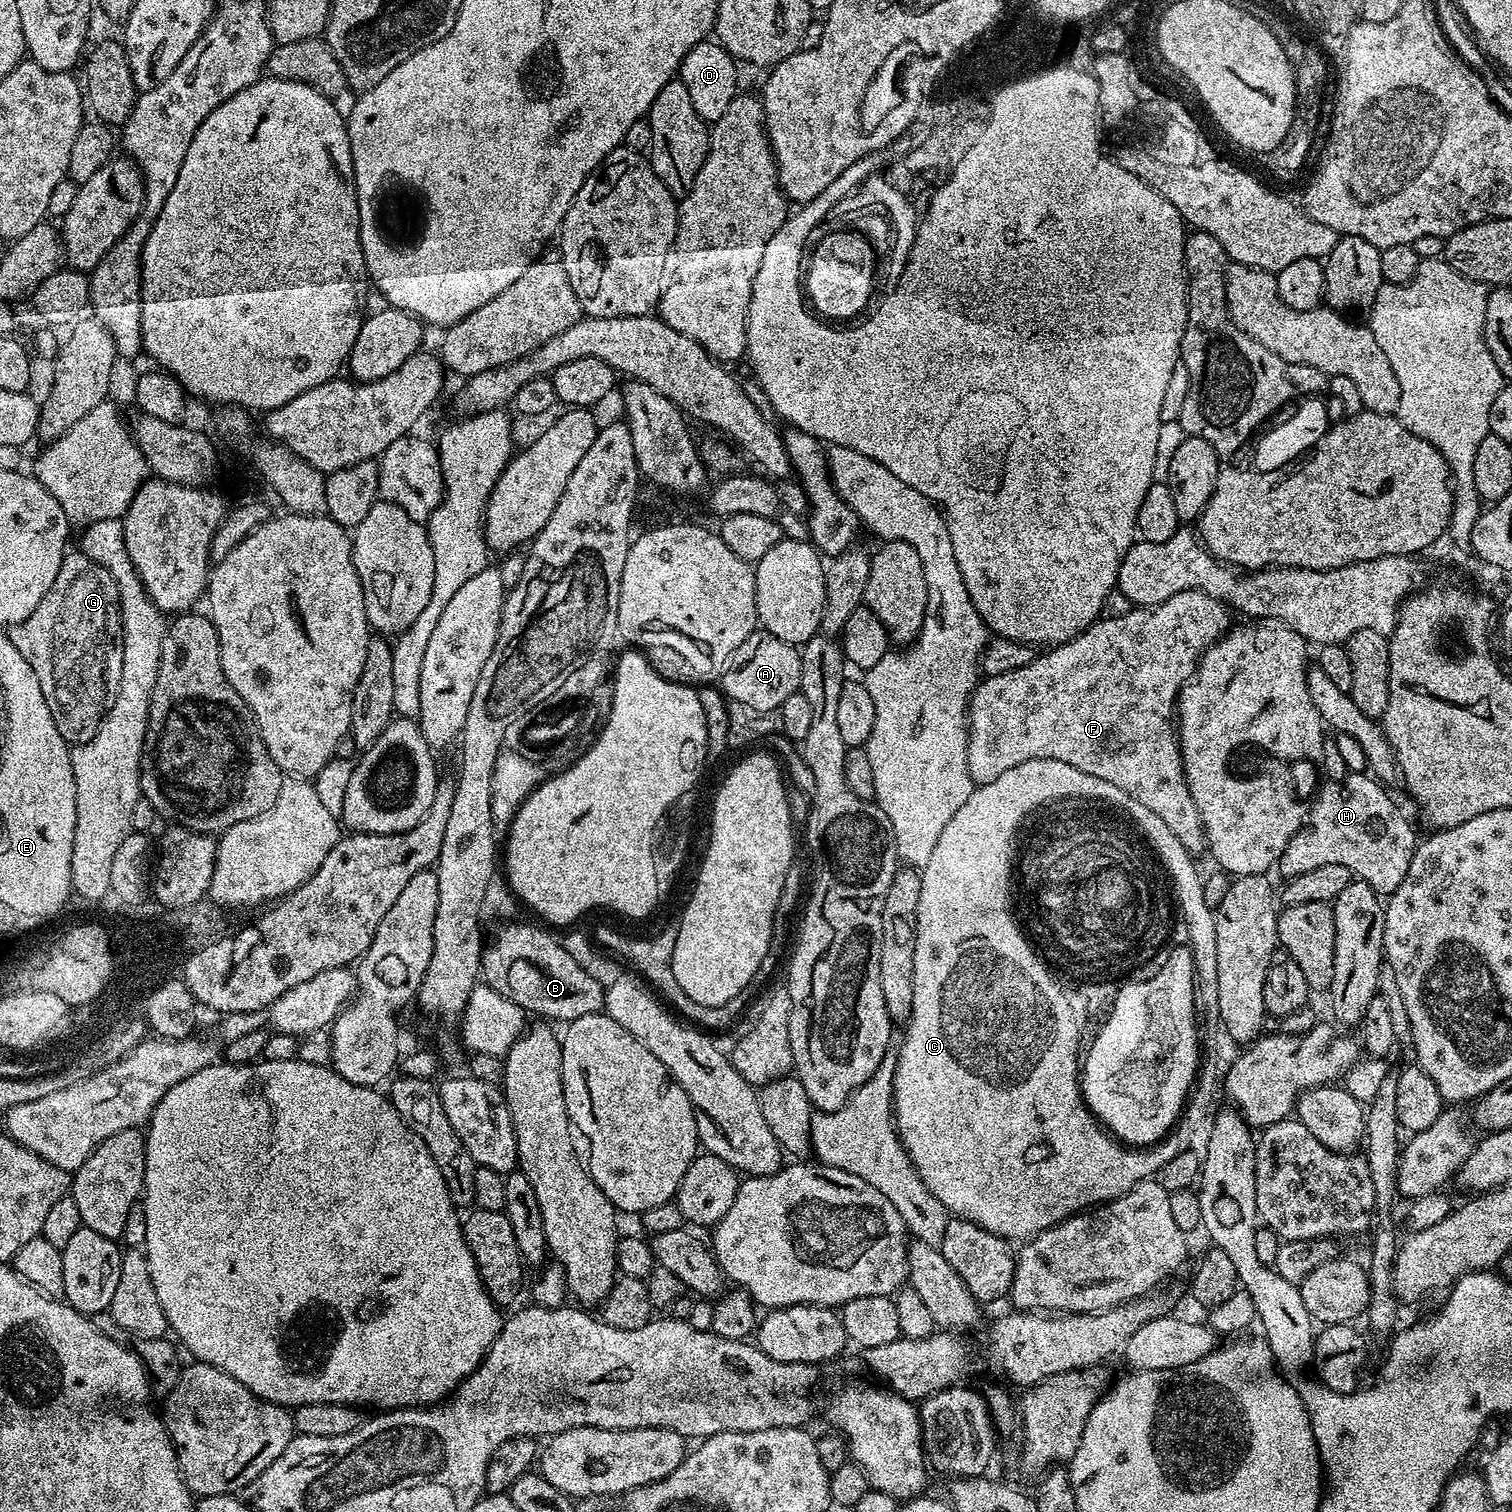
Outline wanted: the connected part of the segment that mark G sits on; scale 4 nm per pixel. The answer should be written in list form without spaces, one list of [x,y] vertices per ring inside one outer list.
[[[72,550],[65,555],[53,585],[25,621],[7,629],[14,650],[30,662],[50,706],[58,734],[70,746],[85,744],[98,734],[98,726],[114,706],[122,682],[122,614],[120,595],[110,570],[86,554]]]

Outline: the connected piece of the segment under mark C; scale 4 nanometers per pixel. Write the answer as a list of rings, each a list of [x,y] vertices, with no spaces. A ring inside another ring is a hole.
[[[1034,758],[1030,762],[1022,762],[1022,766],[1006,770],[1006,774],[994,778],[994,782],[973,787],[970,798],[962,802],[958,814],[954,814],[954,818],[946,822],[946,830],[938,834],[938,846],[934,846],[930,862],[923,864],[920,872],[922,898],[918,898],[916,915],[914,1004],[907,1025],[903,1029],[904,1041],[900,1044],[900,1053],[894,1056],[896,1073],[892,1075],[892,1111],[896,1132],[900,1135],[910,1162],[918,1170],[926,1190],[930,1190],[930,1194],[934,1194],[934,1198],[938,1198],[938,1202],[946,1206],[949,1214],[961,1220],[973,1220],[978,1226],[990,1230],[990,1234],[998,1234],[1009,1242],[1030,1240],[1042,1230],[1061,1224],[1068,1216],[1075,1216],[1077,1212],[1116,1200],[1140,1181],[1155,1177],[1156,1172],[1161,1170],[1166,1162],[1193,1147],[1192,1139],[1200,1127],[1205,1127],[1213,1111],[1216,1088],[1218,1092],[1222,1084],[1222,1068],[1216,1064],[1205,1063],[1199,1069],[1198,1079],[1191,1089],[1190,1099],[1178,1123],[1154,1144],[1125,1146],[1120,1140],[1109,1135],[1098,1123],[1096,1116],[1089,1111],[1084,1097],[1081,1096],[1076,1024],[1072,1024],[1072,1012],[1068,1012],[1068,1003],[1064,1001],[1064,996],[1060,996],[1060,992],[1056,992],[1056,984],[1052,984],[1052,979],[1044,976],[1044,968],[1040,968],[1040,964],[1032,960],[1032,952],[1028,952],[1024,940],[1016,936],[1016,928],[1012,928],[1012,920],[1008,920],[1008,912],[1004,912],[1004,880],[1008,880],[1008,839],[1012,836],[1012,828],[1016,828],[1016,820],[1020,820],[1020,816],[1024,816],[1024,812],[1028,812],[1032,804],[1040,804],[1040,800],[1052,800],[1052,796],[1068,796],[1068,792],[1080,792],[1080,796],[1096,796],[1099,788],[1094,774],[1086,774],[1067,762],[1058,762],[1054,758]]]

